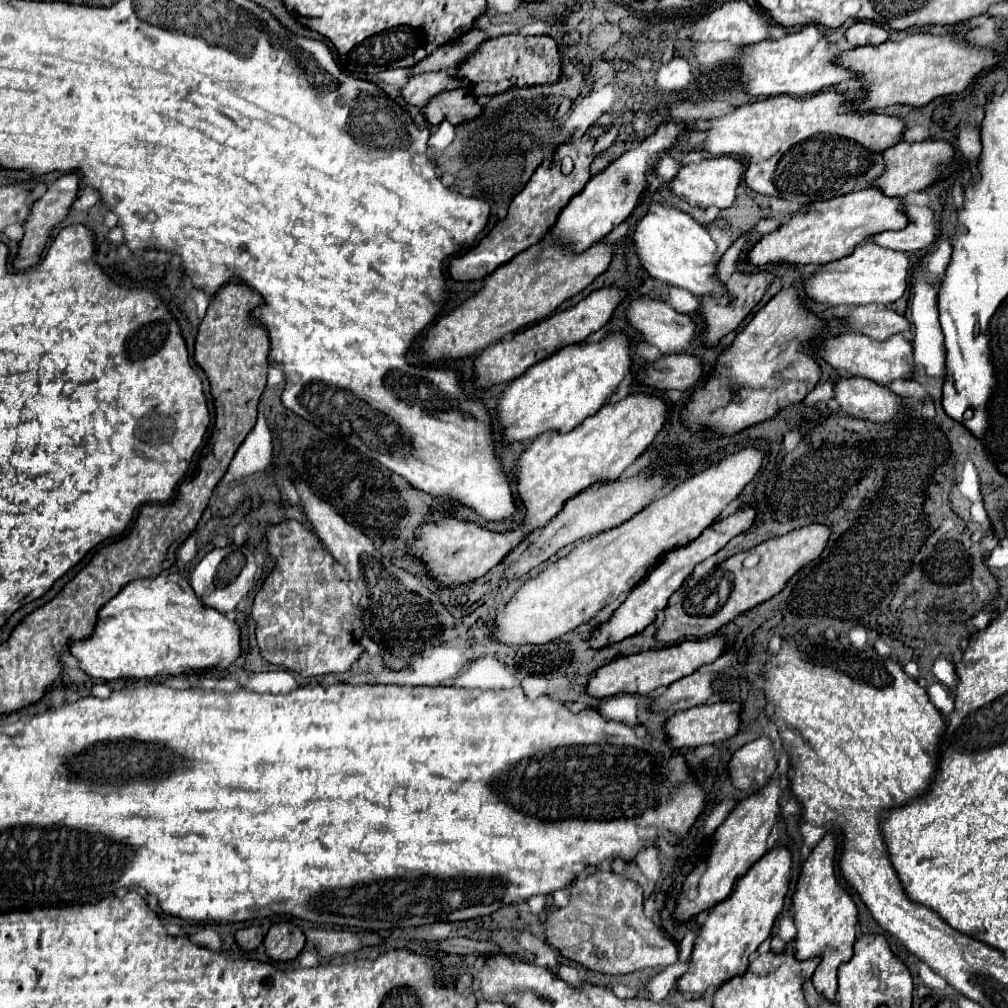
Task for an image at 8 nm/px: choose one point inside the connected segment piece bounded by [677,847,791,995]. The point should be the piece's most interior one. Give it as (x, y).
(733, 930)

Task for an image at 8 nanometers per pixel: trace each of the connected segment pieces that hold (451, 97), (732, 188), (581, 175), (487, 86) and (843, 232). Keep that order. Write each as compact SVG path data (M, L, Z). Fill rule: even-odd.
M459 87L435 95L421 109L421 113L431 125L439 125L443 121L449 121L451 125L461 125L475 119L481 113L481 107L475 103L475 97L469 93L469 89Z
M711 157L703 159L699 163L687 163L679 169L677 177L669 183L669 189L683 201L687 201L693 207L717 207L727 209L735 201L737 185L741 183L743 175L743 163L735 157Z
M585 133L581 139L571 141L567 145L561 145L553 153L551 161L541 163L539 169L529 179L529 183L525 185L525 189L513 197L507 217L501 219L473 249L469 249L465 255L453 257L449 261L451 279L455 279L455 281L479 281L479 279L487 277L489 273L493 273L499 265L509 263L515 255L519 255L527 247L539 243L543 239L543 235L555 225L559 213L569 203L569 199L575 197L585 187L585 183L589 181L589 165L593 161L593 145L595 145L595 141L589 137L589 133ZM567 155L573 159L573 165L575 165L571 175L563 175L559 171L561 161Z
M501 35L483 41L463 63L457 67L455 77L467 81L471 93L475 95L497 95L509 87L531 87L555 83L561 77L561 59L557 43L547 35L521 37L521 35Z
M869 187L863 191L851 191L847 195L829 199L829 201L815 201L801 207L793 213L779 229L763 235L753 249L747 253L747 263L753 267L765 265L823 265L845 257L859 245L861 241L869 239L875 233L889 231L889 229L903 229L907 225L907 217L901 211L901 201L895 197L885 197L879 189Z

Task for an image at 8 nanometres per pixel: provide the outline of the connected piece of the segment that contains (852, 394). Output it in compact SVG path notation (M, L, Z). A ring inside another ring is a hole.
M837 379L833 391L839 407L859 419L887 423L899 411L899 397L871 379Z

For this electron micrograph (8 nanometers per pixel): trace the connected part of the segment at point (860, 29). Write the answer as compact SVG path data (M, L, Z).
M857 21L847 29L845 37L853 47L861 47L861 45L879 45L889 39L889 33L879 25Z

